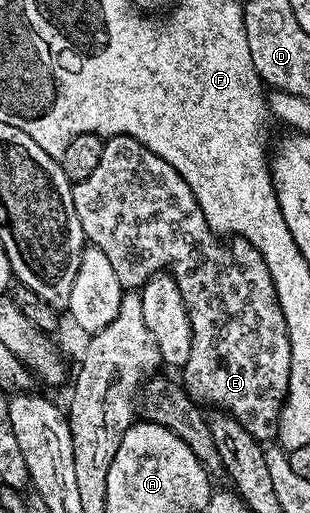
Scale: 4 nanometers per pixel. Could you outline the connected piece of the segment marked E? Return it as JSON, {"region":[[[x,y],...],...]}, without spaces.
{"region":[[[133,137],[107,138],[102,147],[102,159],[98,163],[98,168],[88,178],[75,182],[72,186],[72,194],[74,195],[74,211],[78,211],[78,219],[82,223],[82,231],[87,244],[93,249],[102,251],[102,255],[106,255],[106,259],[110,259],[110,263],[114,266],[114,275],[118,275],[125,290],[139,290],[154,274],[163,273],[165,270],[171,273],[173,279],[176,280],[178,291],[182,291],[182,299],[186,303],[186,311],[190,315],[190,327],[192,328],[190,359],[186,359],[186,363],[182,367],[182,373],[184,373],[182,384],[188,390],[188,394],[192,396],[193,401],[203,403],[205,406],[213,405],[211,407],[213,410],[227,413],[229,417],[242,423],[242,427],[246,427],[246,431],[250,431],[250,435],[254,435],[256,441],[271,442],[279,434],[280,409],[284,406],[284,398],[288,395],[288,384],[292,374],[292,344],[288,338],[286,319],[280,310],[280,304],[276,298],[276,288],[264,262],[264,256],[249,241],[243,239],[233,240],[232,246],[219,245],[216,242],[219,241],[217,234],[213,233],[211,227],[206,223],[186,179],[182,179],[178,175],[178,171],[174,171],[174,167],[170,167],[170,163],[166,163],[158,155],[154,155],[154,151],[150,151]]]}

